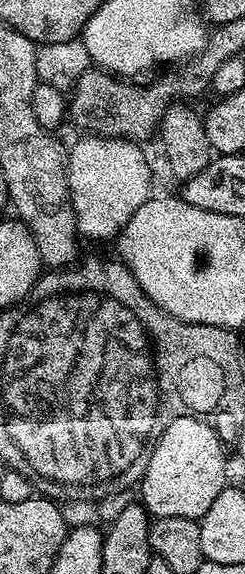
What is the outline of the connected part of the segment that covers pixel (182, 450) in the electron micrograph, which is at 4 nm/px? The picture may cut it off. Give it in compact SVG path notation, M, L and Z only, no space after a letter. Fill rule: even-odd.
M173 415L162 426L144 460L145 476L139 479L141 506L159 519L187 517L199 521L227 486L225 451L226 444L205 420L193 415Z

